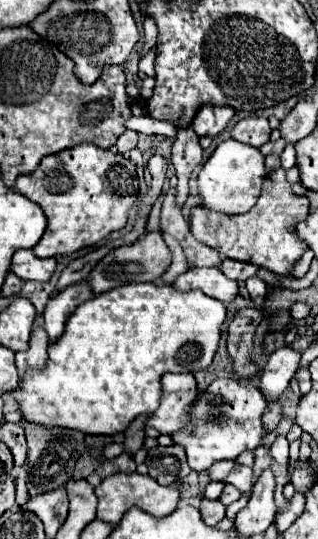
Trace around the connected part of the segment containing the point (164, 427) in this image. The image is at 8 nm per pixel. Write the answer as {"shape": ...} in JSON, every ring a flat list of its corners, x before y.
{"shape":[[166,373,162,377,162,399,158,409,148,417,146,427,154,427,156,431,170,435,178,431,188,417,188,407,196,399,198,387,194,375,174,375]]}

